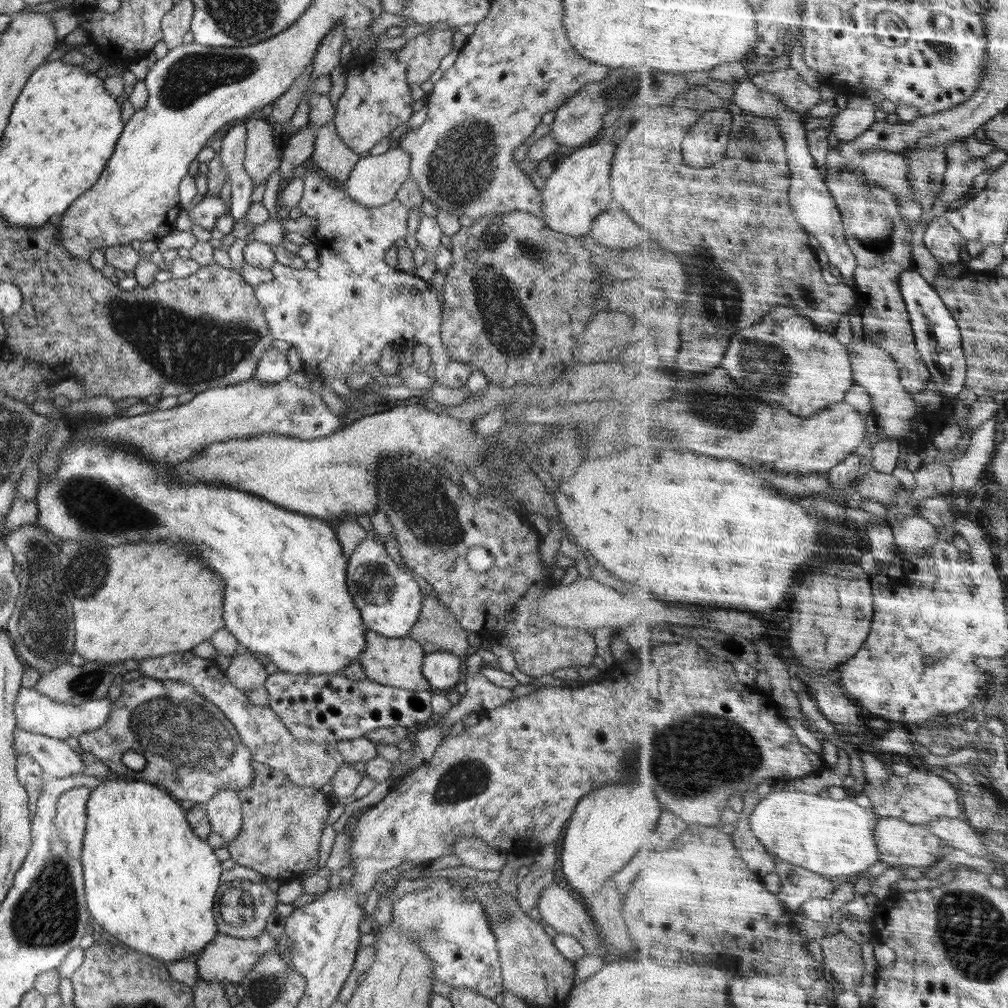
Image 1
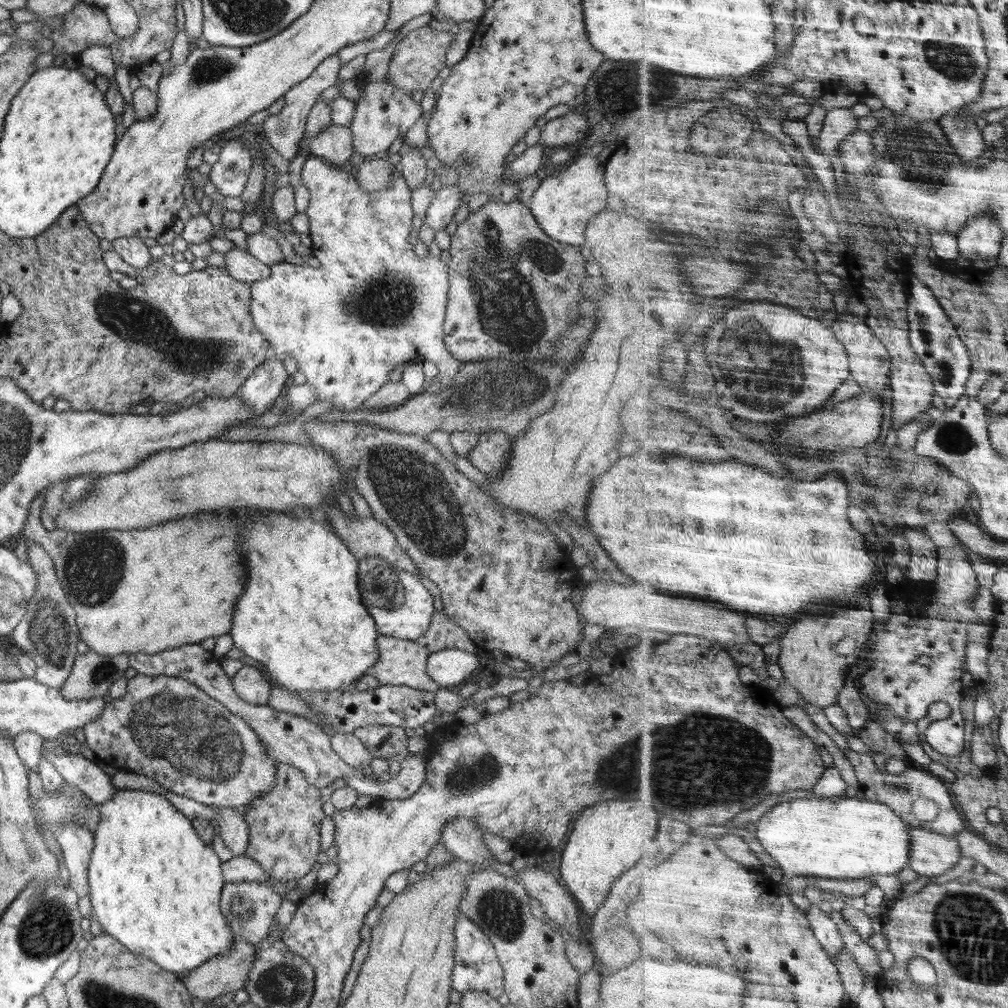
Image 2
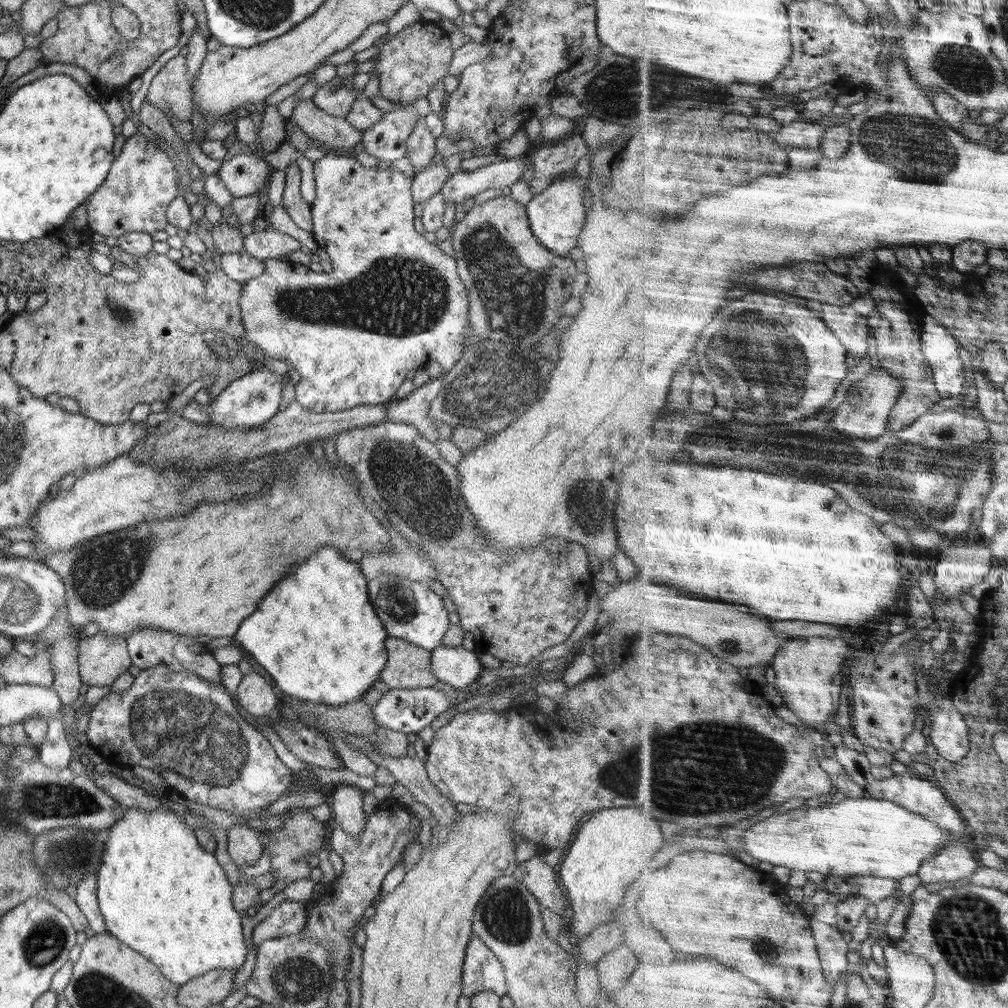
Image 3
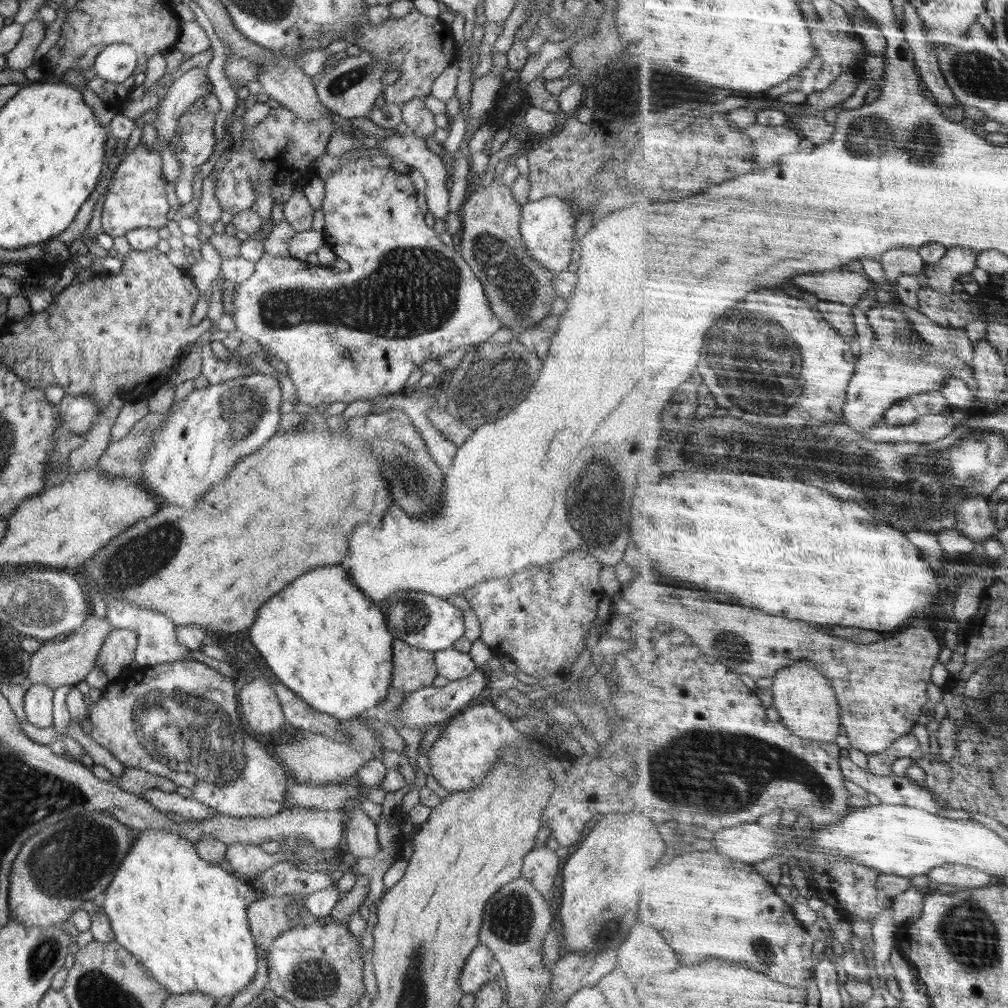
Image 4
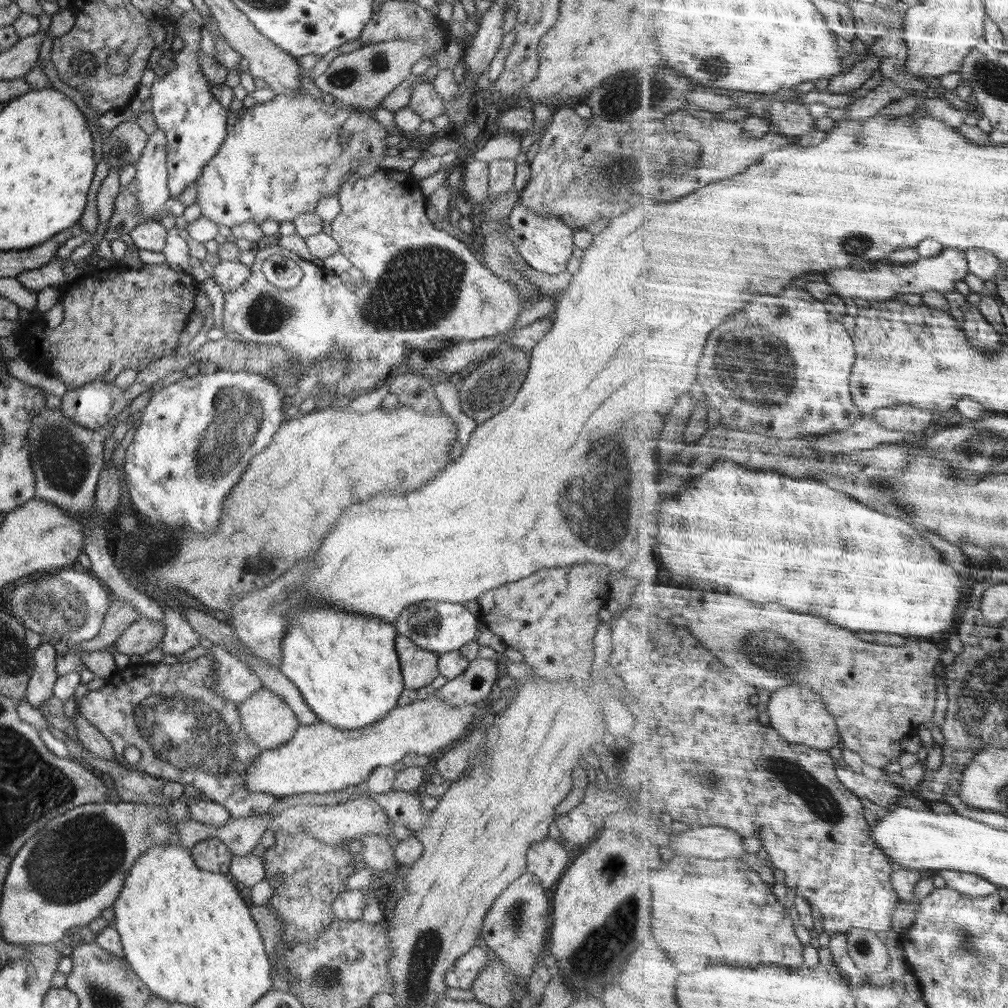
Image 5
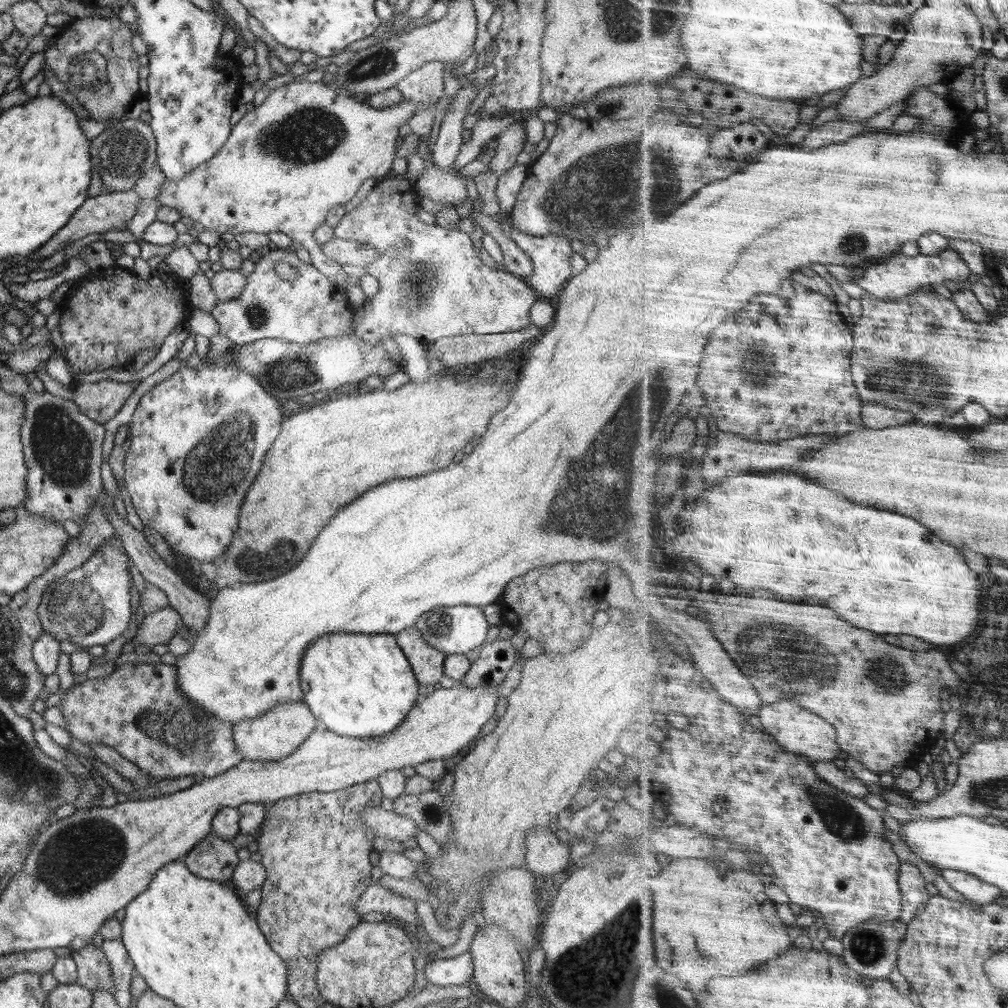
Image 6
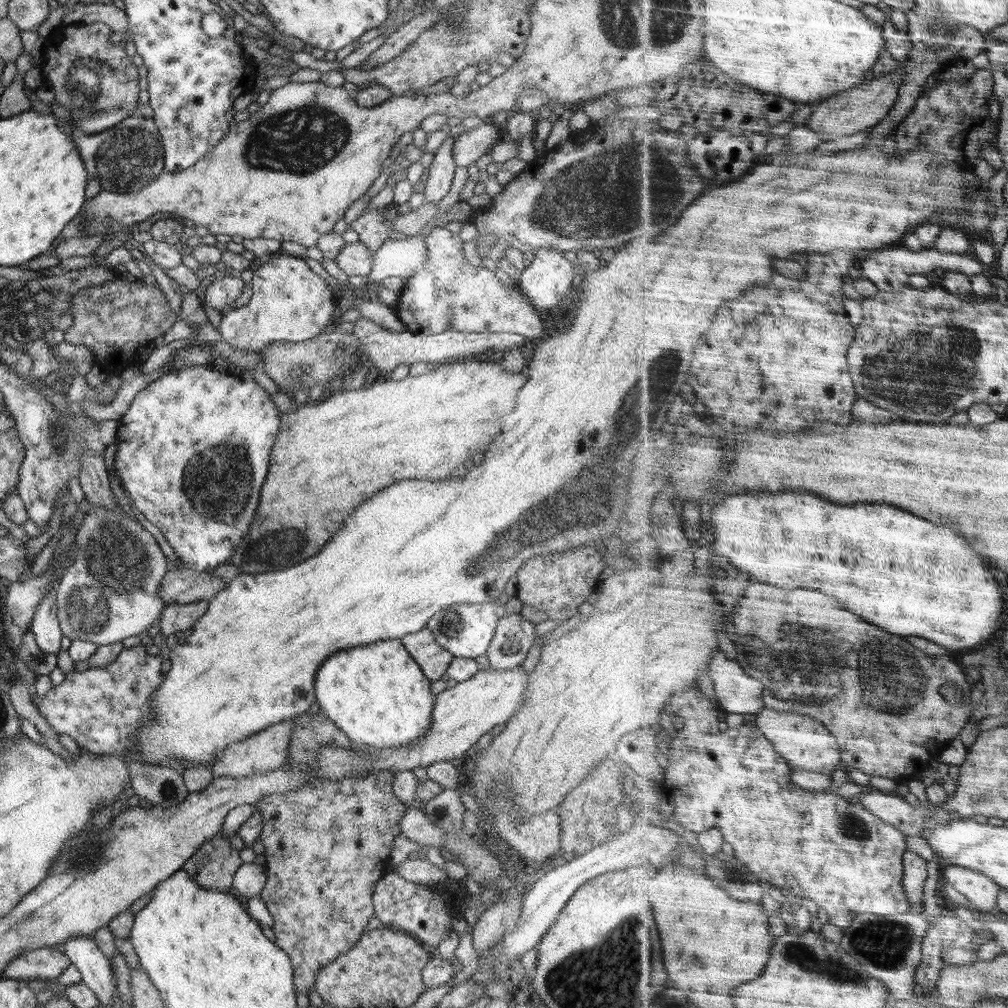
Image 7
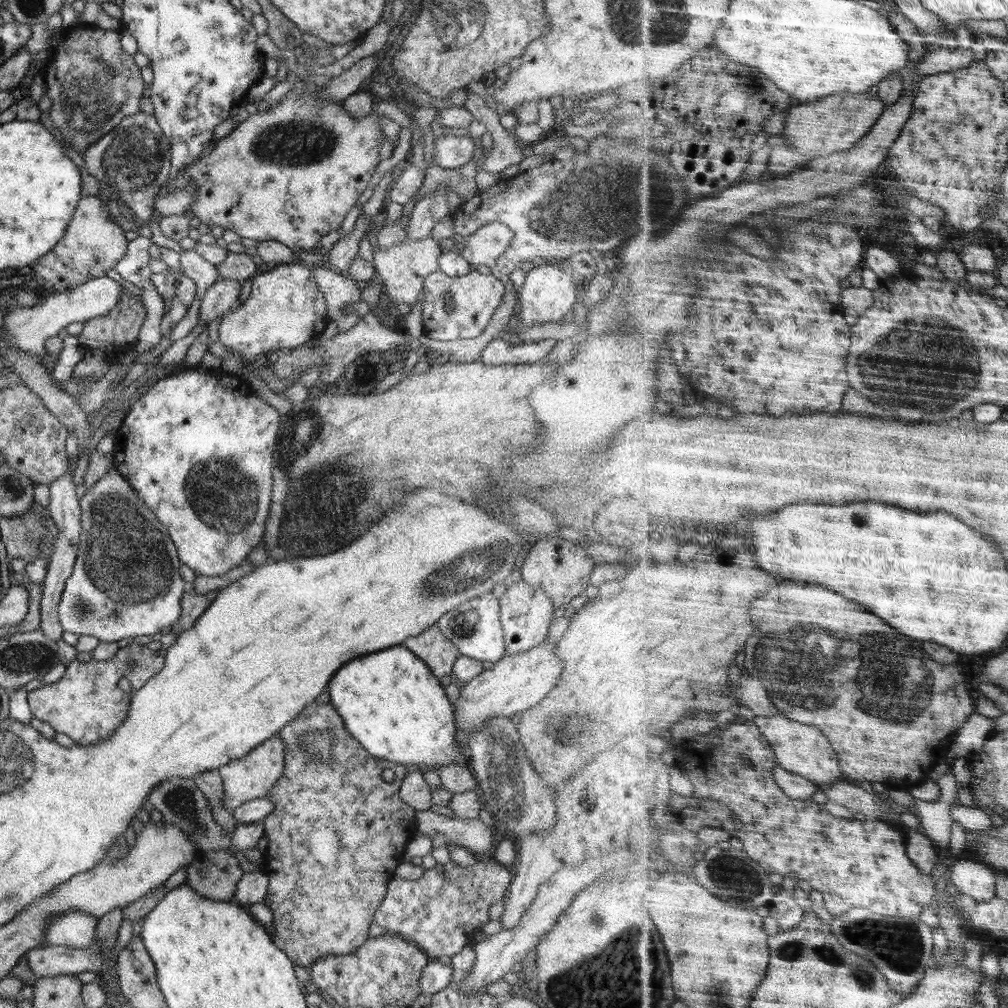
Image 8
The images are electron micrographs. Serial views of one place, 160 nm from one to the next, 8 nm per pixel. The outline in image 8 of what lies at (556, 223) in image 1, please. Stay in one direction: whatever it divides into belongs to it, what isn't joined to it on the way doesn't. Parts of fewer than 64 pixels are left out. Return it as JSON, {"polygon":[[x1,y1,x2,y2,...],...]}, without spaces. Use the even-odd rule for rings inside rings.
{"polygon":[[542,264,526,273,524,284,518,288,516,300,520,300,520,326,531,327,547,322,561,321,577,300,577,286,580,285,577,277,572,277,556,265]]}

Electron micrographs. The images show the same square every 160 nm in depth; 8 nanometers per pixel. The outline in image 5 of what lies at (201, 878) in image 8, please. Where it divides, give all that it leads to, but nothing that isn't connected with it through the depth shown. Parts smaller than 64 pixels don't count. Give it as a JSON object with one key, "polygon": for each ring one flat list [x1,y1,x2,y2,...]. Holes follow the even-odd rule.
{"polygon":[[219,838,198,842,190,849,190,854,198,868,228,875,233,854]]}

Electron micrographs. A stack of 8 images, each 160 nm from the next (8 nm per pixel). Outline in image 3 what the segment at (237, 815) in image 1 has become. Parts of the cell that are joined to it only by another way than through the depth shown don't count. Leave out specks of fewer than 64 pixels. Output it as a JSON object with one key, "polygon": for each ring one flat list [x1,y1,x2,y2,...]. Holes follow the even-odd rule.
{"polygon":[[243,823,227,830,227,850,237,866,253,865,263,854,259,833]]}

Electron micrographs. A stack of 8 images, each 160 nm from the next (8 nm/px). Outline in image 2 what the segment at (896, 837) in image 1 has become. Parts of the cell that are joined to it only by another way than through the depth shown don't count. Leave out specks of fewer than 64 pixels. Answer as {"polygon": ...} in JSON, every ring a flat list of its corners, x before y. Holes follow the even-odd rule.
{"polygon":[[914,827,911,837,909,866,920,875,938,877,962,860,961,842,956,836]]}

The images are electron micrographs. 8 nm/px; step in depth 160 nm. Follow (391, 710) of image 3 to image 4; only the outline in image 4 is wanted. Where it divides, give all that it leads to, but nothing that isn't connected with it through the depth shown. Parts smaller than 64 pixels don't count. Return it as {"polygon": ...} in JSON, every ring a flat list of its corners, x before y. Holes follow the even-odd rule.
{"polygon":[[478,667,472,674,460,680,450,681,444,687,429,686,410,691,399,706,397,716,401,718,401,724,420,727,448,721,453,715,469,707,472,700,476,698,486,700,486,694,489,691,487,685,489,681,484,677,486,671,488,671,487,668]]}

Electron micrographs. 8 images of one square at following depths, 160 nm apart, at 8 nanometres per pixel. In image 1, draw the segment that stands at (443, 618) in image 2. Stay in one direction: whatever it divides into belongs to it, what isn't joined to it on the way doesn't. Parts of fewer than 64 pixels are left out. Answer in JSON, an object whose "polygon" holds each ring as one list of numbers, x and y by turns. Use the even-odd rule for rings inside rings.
{"polygon":[[424,593,422,599,422,608,418,615,418,620,408,633,424,649,424,652,450,652,464,658,468,652,468,631,461,627,461,624,454,618,454,615,444,606,440,599,434,595]]}

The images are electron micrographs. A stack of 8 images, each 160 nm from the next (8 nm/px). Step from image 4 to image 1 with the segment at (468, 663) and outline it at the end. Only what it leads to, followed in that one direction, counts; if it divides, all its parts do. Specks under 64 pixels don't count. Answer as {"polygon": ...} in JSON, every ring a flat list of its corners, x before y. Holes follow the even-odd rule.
{"polygon":[[450,652,427,653,421,668,434,691,449,691,463,679,463,658]]}

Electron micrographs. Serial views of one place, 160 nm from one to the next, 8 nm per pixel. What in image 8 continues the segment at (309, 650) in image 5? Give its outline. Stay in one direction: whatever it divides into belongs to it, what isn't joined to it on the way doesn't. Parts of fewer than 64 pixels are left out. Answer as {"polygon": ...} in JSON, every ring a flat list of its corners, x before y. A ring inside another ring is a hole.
{"polygon":[[394,645,373,653,353,658,338,670,328,681,330,703,342,717,346,730,378,759,401,764,411,770,436,769,454,765,460,756,456,746,462,746,457,736,454,708,448,700,445,688,434,676,425,662,404,645]]}

